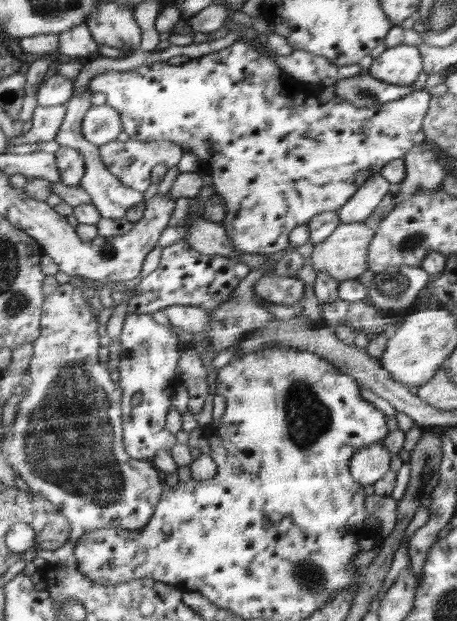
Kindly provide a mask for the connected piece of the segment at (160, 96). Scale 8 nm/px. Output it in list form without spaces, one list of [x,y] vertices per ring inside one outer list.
[[[239,39],[225,49],[190,58],[189,61],[180,65],[169,65],[167,62],[157,61],[154,64],[141,65],[133,71],[105,71],[101,75],[94,75],[93,79],[89,81],[89,90],[106,95],[106,105],[119,111],[124,122],[125,133],[131,139],[143,142],[171,141],[171,143],[177,143],[183,153],[195,153],[199,157],[202,169],[209,172],[211,179],[213,179],[211,183],[215,187],[214,195],[219,195],[221,201],[225,203],[225,218],[220,224],[224,227],[233,249],[239,251],[240,254],[269,255],[289,246],[289,233],[295,227],[306,225],[311,217],[315,217],[319,213],[339,210],[369,178],[381,173],[387,163],[393,161],[393,159],[403,158],[414,145],[424,142],[426,137],[423,130],[423,121],[427,117],[429,107],[431,107],[432,98],[428,89],[415,90],[402,99],[383,105],[373,105],[372,107],[358,107],[358,105],[348,103],[341,97],[334,97],[327,103],[320,103],[317,97],[305,97],[301,101],[301,93],[297,95],[297,85],[295,85],[293,78],[279,69],[275,62],[269,61],[269,57],[261,57],[257,50]]]

